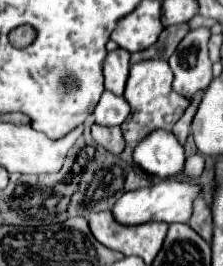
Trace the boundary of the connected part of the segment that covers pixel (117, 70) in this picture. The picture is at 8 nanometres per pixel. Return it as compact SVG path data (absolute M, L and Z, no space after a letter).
M115 49L105 57L103 63L103 73L105 73L105 89L115 93L115 95L123 95L125 83L127 83L127 75L129 75L129 53L125 49Z

